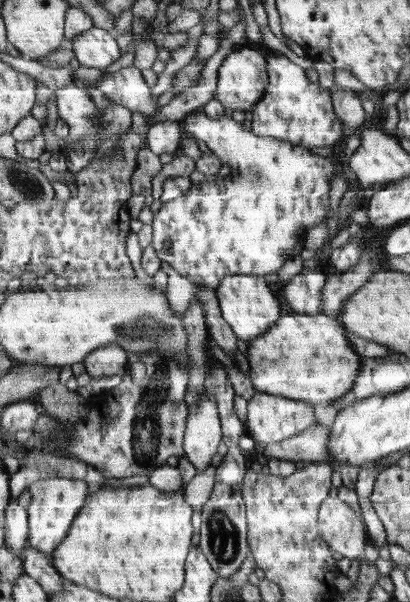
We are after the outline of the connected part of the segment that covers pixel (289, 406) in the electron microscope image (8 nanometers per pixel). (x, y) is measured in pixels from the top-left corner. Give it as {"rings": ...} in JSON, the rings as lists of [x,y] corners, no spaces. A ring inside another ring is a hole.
{"rings":[[[255,391],[248,402],[248,423],[245,425],[246,432],[265,446],[272,442],[290,439],[302,431],[308,430],[308,427],[319,424],[316,419],[316,411],[311,403]]]}

